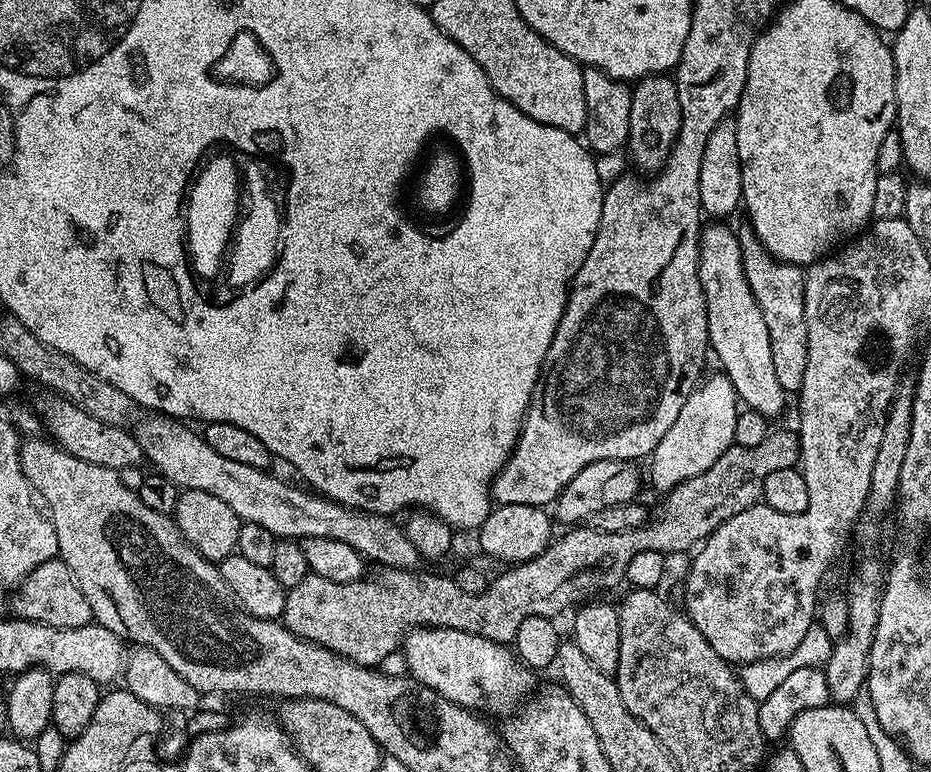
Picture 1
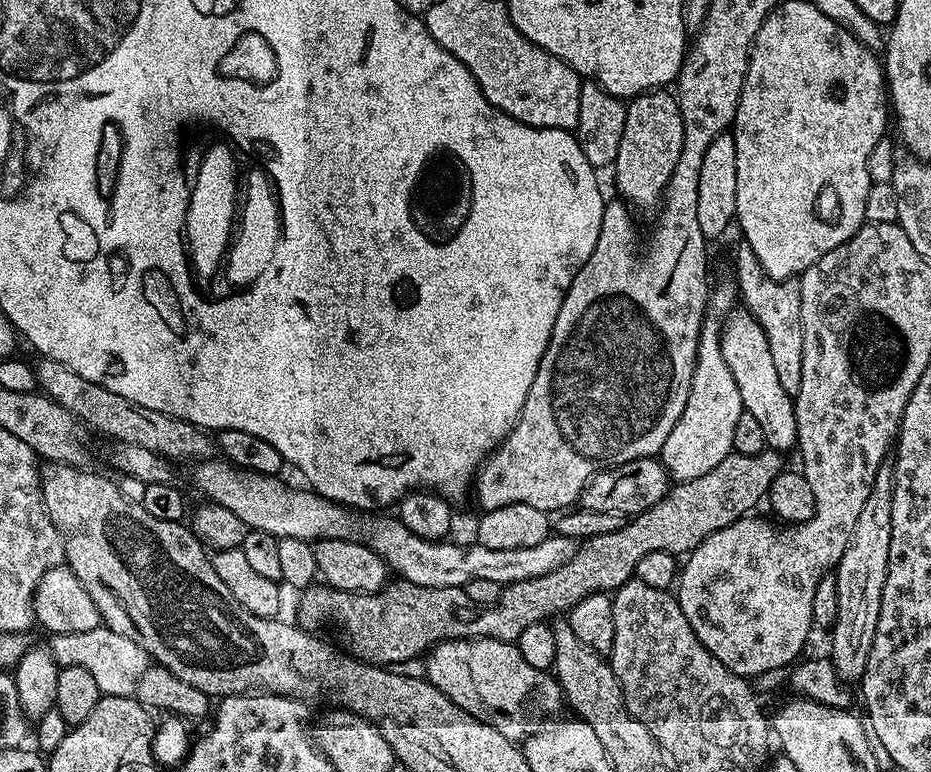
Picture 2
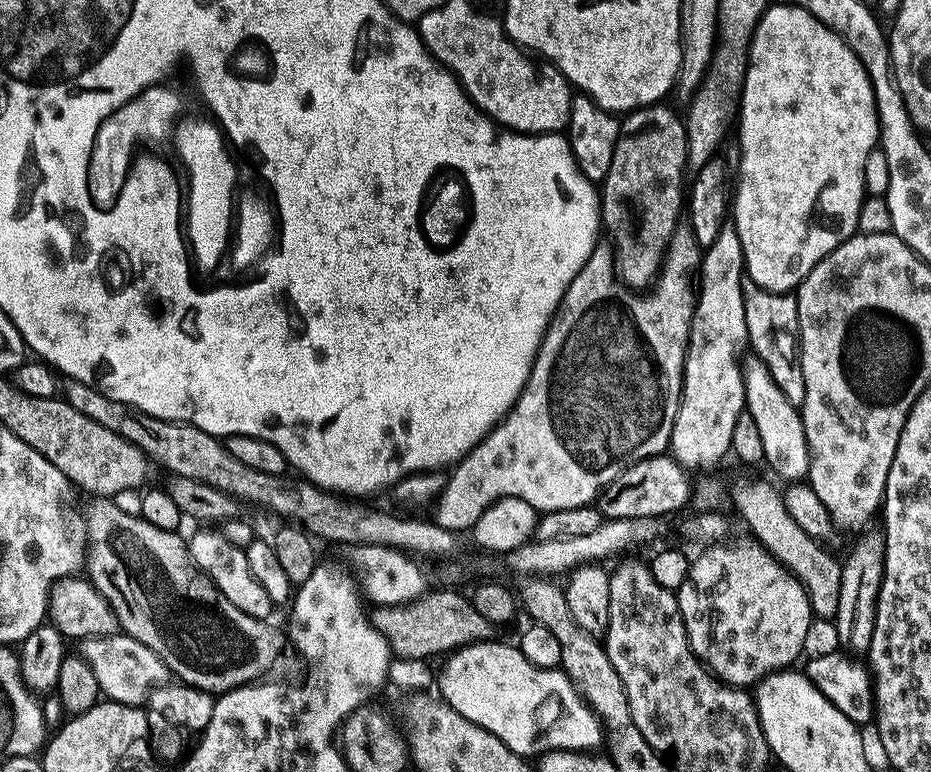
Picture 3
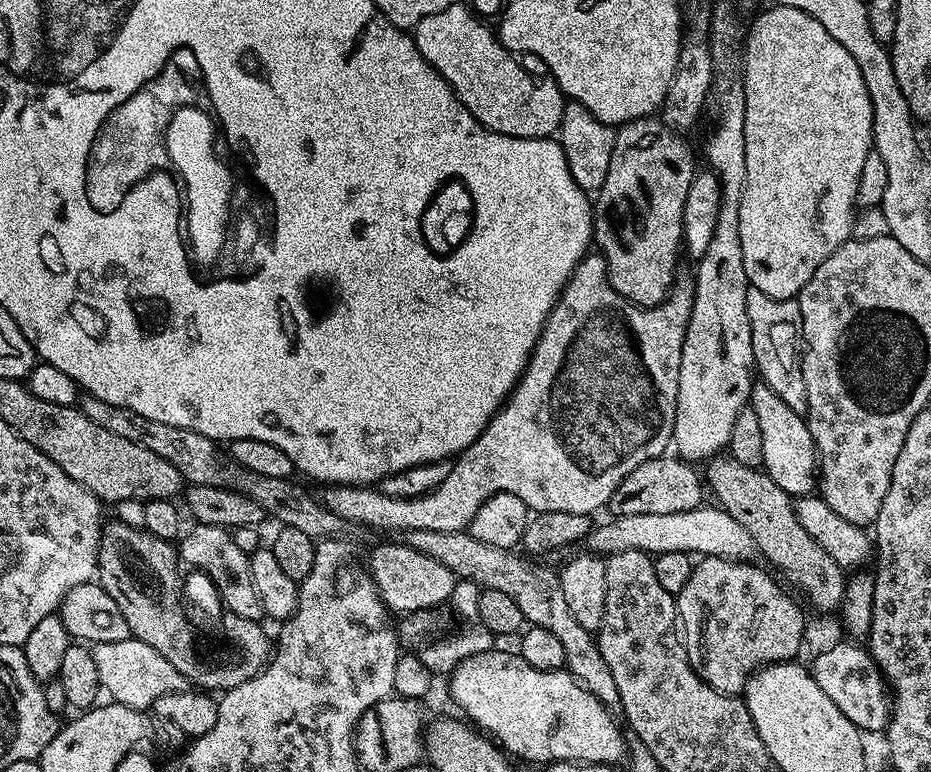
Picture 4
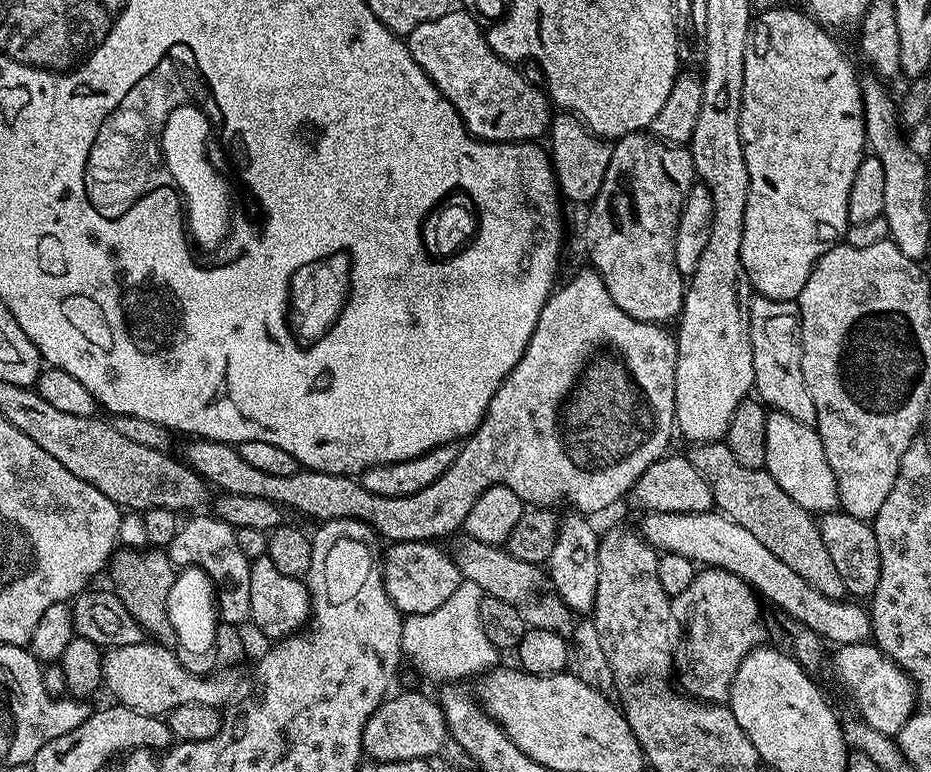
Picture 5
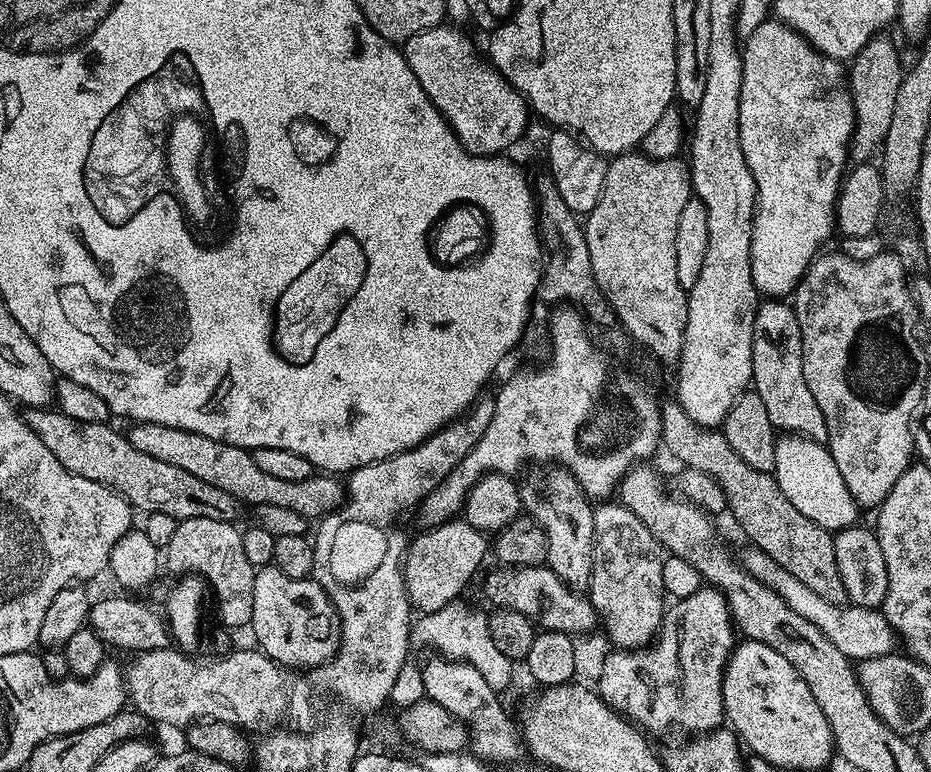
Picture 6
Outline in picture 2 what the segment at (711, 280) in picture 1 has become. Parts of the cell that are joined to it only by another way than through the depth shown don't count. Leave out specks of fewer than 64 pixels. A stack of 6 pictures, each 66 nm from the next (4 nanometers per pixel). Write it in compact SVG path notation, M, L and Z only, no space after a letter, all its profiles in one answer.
M743 306L733 307L724 317L722 338L722 358L726 358L726 366L730 366L730 374L734 374L734 382L738 382L738 394L742 394L744 410L754 414L755 420L762 426L766 434L768 448L784 454L787 448L796 448L796 406L794 397L782 390L782 382L778 382L778 373L774 367L774 357L770 354L770 346L766 342L766 334L762 326Z

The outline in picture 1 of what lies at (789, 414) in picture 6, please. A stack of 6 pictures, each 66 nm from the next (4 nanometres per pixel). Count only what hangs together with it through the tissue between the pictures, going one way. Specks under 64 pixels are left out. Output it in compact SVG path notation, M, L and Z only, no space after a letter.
M750 226L739 229L742 266L758 306L762 306L762 318L766 318L766 330L770 330L770 350L774 350L774 375L778 377L778 386L785 394L799 393L802 378L806 378L806 290L804 289L805 269L799 264L787 264L775 260L756 237L756 231Z

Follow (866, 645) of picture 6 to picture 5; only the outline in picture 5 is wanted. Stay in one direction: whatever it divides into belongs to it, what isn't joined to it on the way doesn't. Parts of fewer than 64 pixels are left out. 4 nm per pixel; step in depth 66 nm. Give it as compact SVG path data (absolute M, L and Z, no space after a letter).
M719 511L710 512L648 512L638 527L639 535L652 548L661 553L682 554L694 562L709 568L721 568L738 574L765 601L781 608L797 625L814 630L821 640L832 646L842 644L863 644L872 635L872 618L867 607L859 608L859 603L847 599L831 600L826 594L818 594L806 578L794 574L782 558L770 554L750 530L742 530L738 522Z

